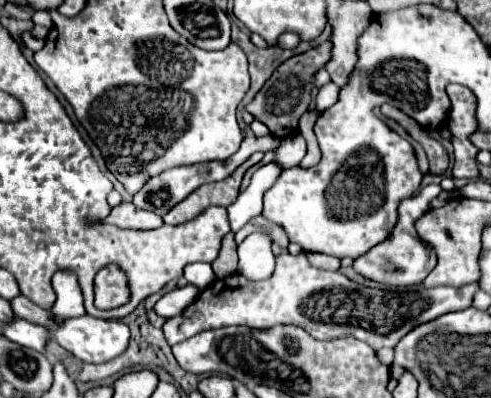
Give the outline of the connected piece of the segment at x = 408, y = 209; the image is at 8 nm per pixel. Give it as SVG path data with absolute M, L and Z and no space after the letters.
M428 185L418 195L410 197L410 199L404 199L400 203L400 219L398 219L392 235L384 243L380 243L374 249L370 249L366 255L358 257L354 261L354 269L358 273L362 273L364 277L374 279L378 283L384 283L388 287L408 287L408 285L422 283L422 279L436 265L436 253L434 253L434 249L430 249L428 243L424 243L422 239L418 239L418 233L414 231L414 223L430 209L430 201L440 191L442 191L440 185Z

